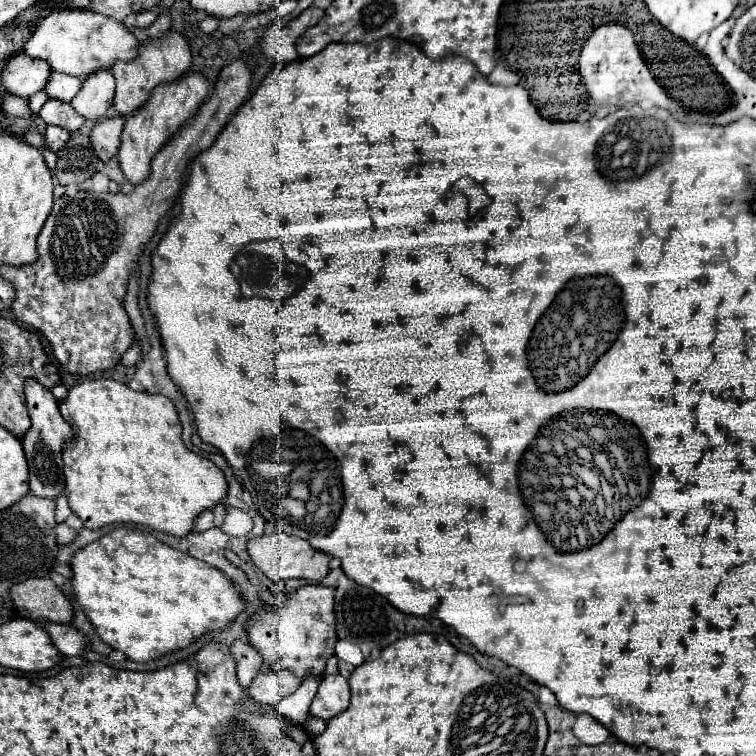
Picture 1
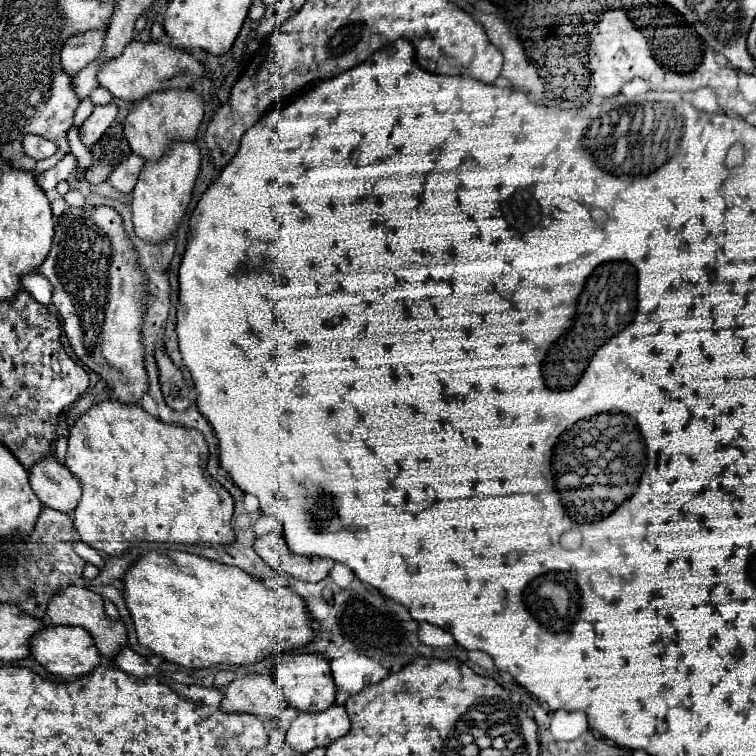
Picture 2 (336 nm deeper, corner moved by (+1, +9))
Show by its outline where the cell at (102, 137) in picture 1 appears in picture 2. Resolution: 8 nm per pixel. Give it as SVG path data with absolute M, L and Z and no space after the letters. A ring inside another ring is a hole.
M131 154L125 162L121 162L117 166L117 170L113 170L109 184L119 190L121 194L131 194L133 186L137 184L137 174L141 172L141 166L145 164L145 160L137 154Z

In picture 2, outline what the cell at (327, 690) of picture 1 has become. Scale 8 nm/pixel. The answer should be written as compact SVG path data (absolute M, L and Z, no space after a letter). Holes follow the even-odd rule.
M331 706L321 714L299 714L291 722L287 732L287 744L299 754L307 754L315 748L327 748L337 738L349 732L349 718L343 706Z

